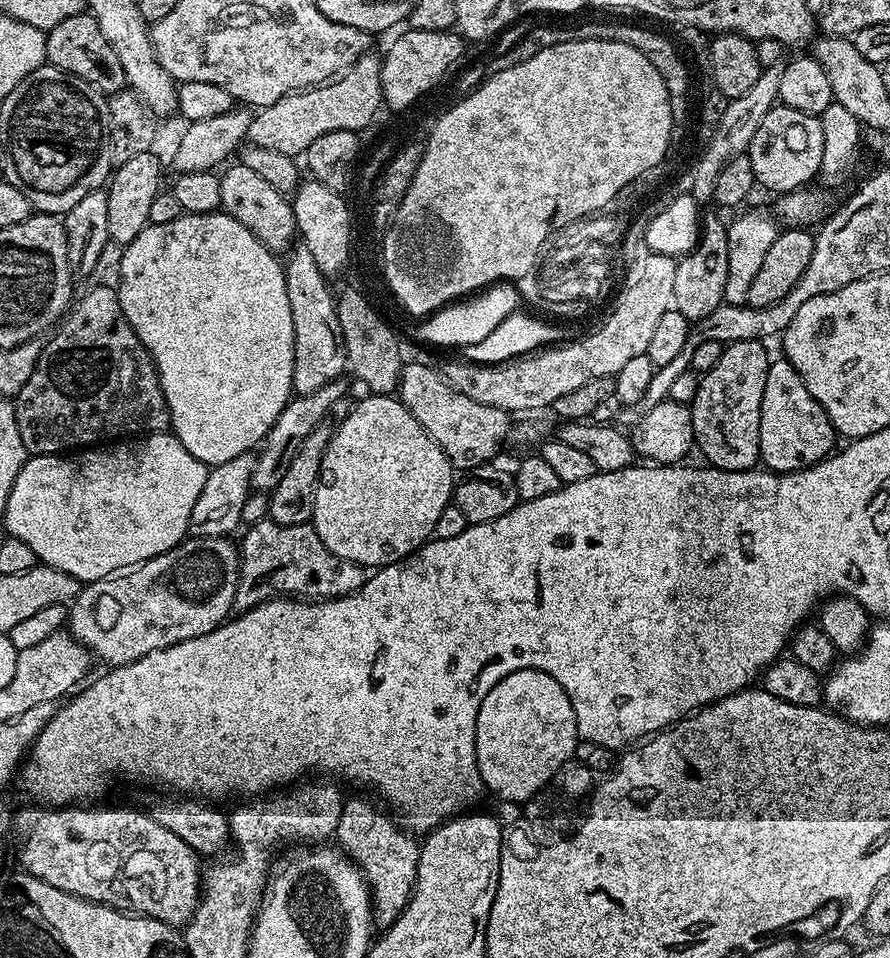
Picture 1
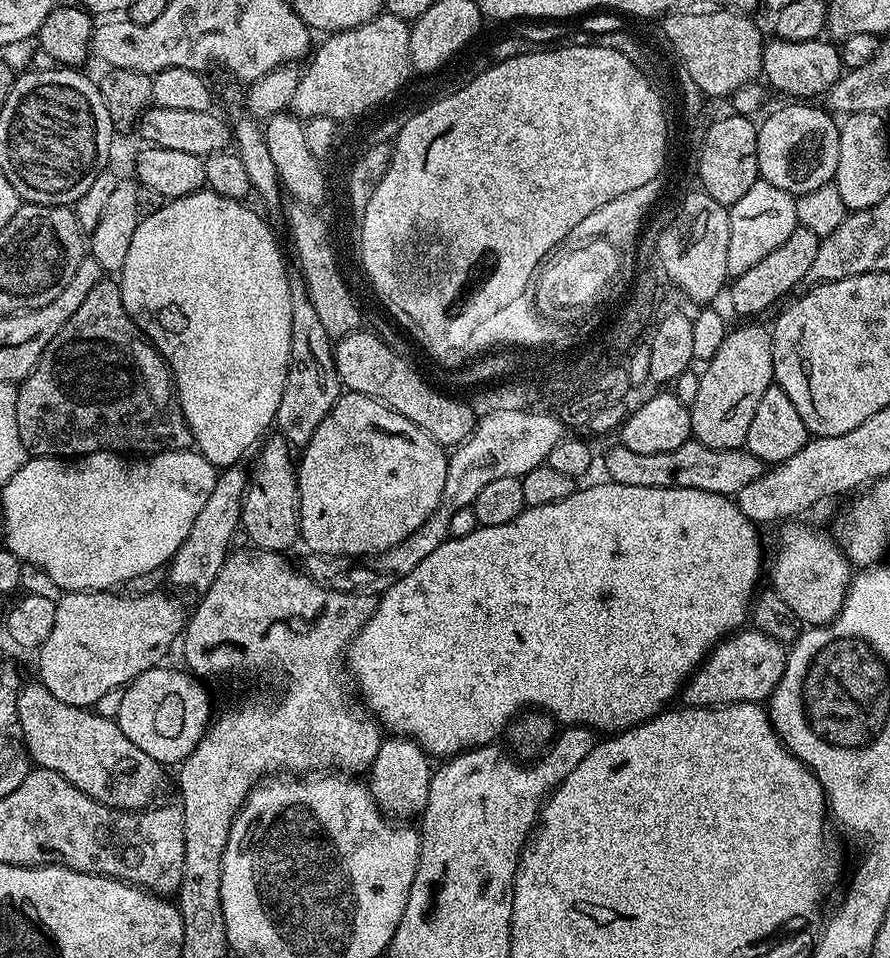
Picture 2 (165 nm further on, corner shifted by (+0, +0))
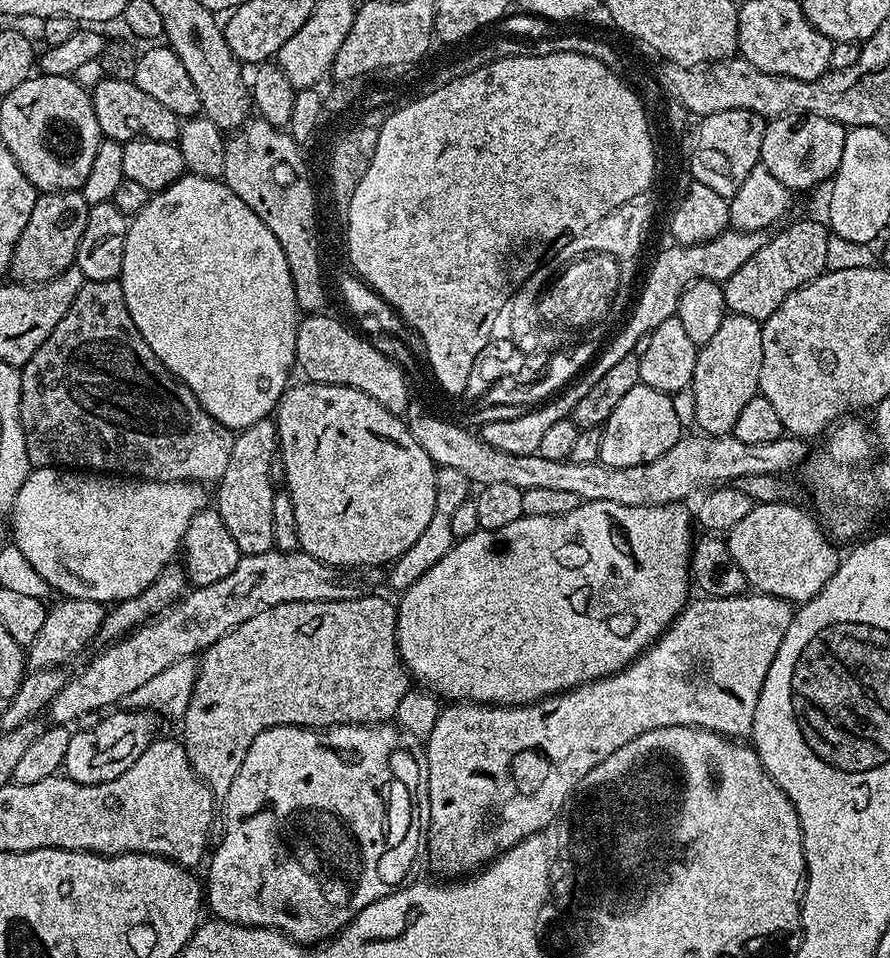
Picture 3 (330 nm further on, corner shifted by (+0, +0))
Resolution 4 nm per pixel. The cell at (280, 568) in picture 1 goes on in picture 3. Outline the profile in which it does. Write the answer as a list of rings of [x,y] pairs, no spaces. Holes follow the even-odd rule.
[[[365,594],[353,600],[319,600],[303,604],[283,604],[274,606],[270,610],[262,610],[254,614],[254,618],[246,618],[230,634],[218,638],[208,648],[205,648],[198,660],[196,669],[196,685],[190,694],[189,705],[186,706],[182,717],[184,736],[182,743],[186,754],[190,758],[190,766],[212,789],[213,796],[223,798],[230,790],[230,782],[238,778],[238,770],[242,770],[242,762],[246,759],[246,750],[250,750],[250,742],[262,734],[262,730],[276,728],[280,724],[293,724],[296,728],[337,728],[340,724],[386,724],[396,719],[398,702],[408,693],[410,687],[410,673],[400,659],[400,651],[396,648],[396,610],[397,605],[392,604],[384,596]]]

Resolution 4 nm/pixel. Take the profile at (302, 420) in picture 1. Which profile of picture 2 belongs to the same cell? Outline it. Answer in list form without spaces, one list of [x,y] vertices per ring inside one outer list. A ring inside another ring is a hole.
[[[243,467],[225,468],[214,482],[214,490],[210,490],[210,498],[206,498],[206,506],[202,506],[198,518],[194,518],[194,526],[190,526],[190,534],[186,534],[186,542],[177,550],[167,565],[167,583],[176,588],[185,588],[188,592],[203,594],[218,578],[218,570],[222,570],[232,545],[232,535],[240,528],[240,511],[244,501],[244,491],[248,488],[246,472]]]

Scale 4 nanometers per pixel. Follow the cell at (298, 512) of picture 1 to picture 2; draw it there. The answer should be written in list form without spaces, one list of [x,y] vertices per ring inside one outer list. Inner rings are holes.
[[[269,435],[263,444],[259,449],[260,457],[252,472],[250,468],[247,477],[248,488],[244,491],[240,511],[240,528],[244,529],[255,547],[284,554],[289,551],[287,548],[294,547],[300,540],[300,491],[296,481],[298,468],[294,456],[288,453],[290,445],[283,436]]]

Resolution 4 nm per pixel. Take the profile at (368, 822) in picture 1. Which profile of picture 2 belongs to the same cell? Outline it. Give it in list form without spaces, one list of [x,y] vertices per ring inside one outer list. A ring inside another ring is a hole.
[[[392,734],[381,739],[378,754],[374,754],[374,762],[367,773],[366,783],[372,792],[374,802],[385,816],[389,818],[419,817],[430,798],[433,771],[433,761],[419,744],[415,744],[406,736]]]

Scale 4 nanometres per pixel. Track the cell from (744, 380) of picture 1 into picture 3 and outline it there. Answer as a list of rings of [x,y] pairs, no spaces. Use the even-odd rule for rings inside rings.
[[[725,315],[722,326],[718,326],[710,342],[699,345],[698,358],[694,362],[694,378],[690,387],[698,398],[695,427],[709,436],[729,435],[746,402],[750,402],[750,398],[760,391],[761,370],[761,321]]]

